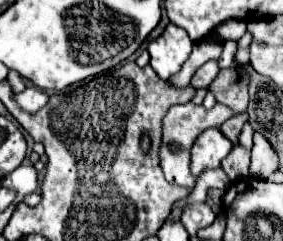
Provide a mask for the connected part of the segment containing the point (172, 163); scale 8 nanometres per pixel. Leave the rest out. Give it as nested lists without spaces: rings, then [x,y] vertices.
[[[193,102],[187,104],[175,104],[169,108],[169,112],[163,118],[163,138],[161,138],[161,148],[159,148],[159,158],[161,158],[161,168],[163,174],[169,182],[175,182],[179,186],[185,188],[193,188],[195,186],[195,178],[189,172],[189,162],[191,162],[191,144],[195,142],[195,138],[205,132],[207,128],[219,128],[225,120],[229,120],[231,116],[235,116],[235,112],[223,104],[215,104],[211,110],[207,110],[205,106],[197,106]]]

